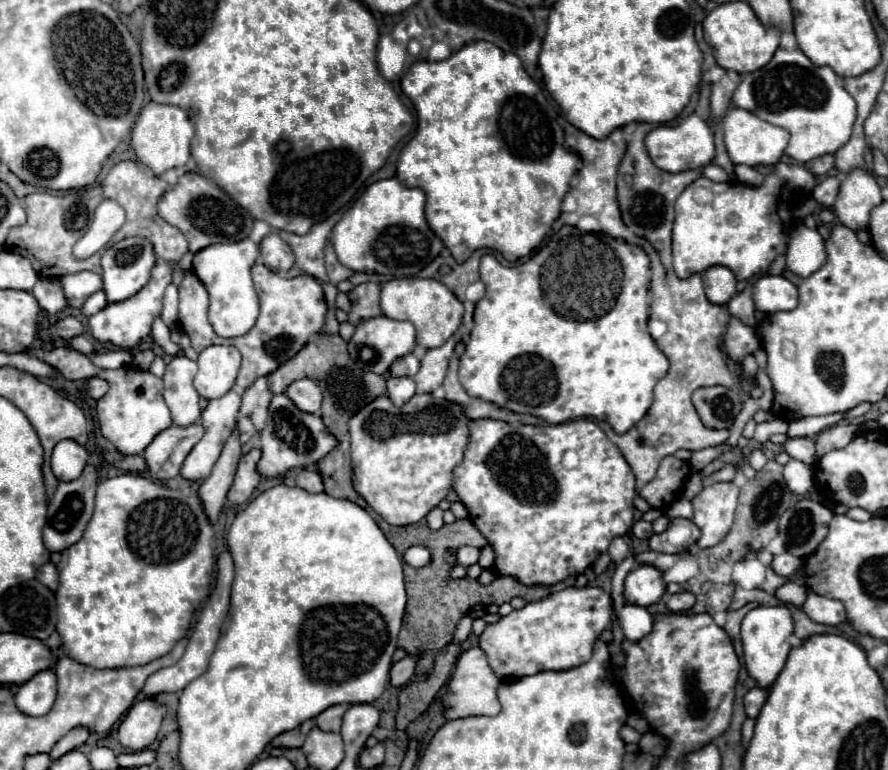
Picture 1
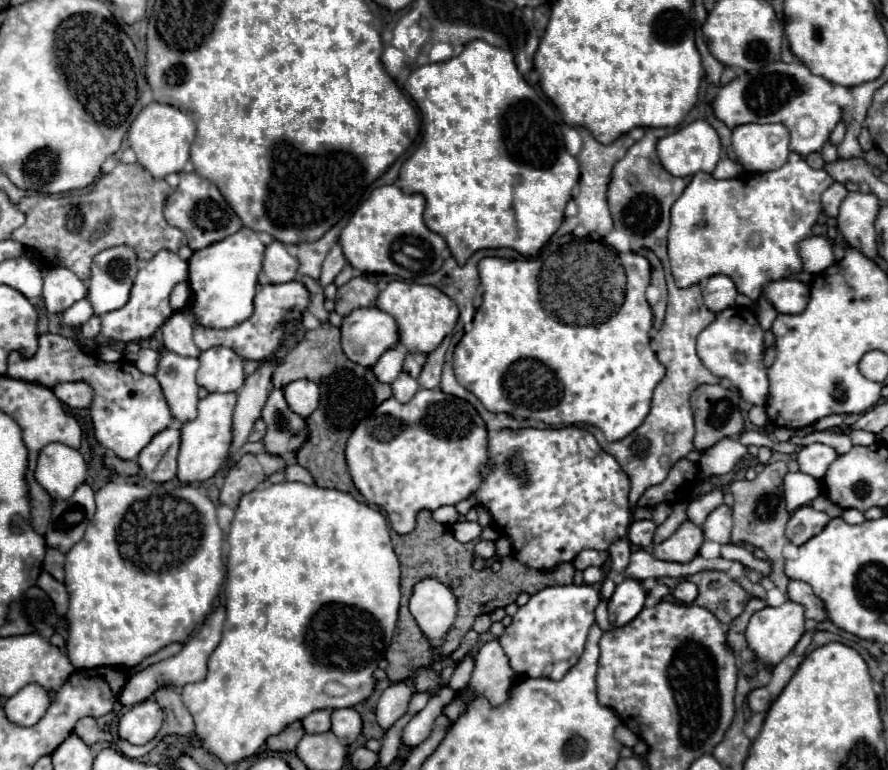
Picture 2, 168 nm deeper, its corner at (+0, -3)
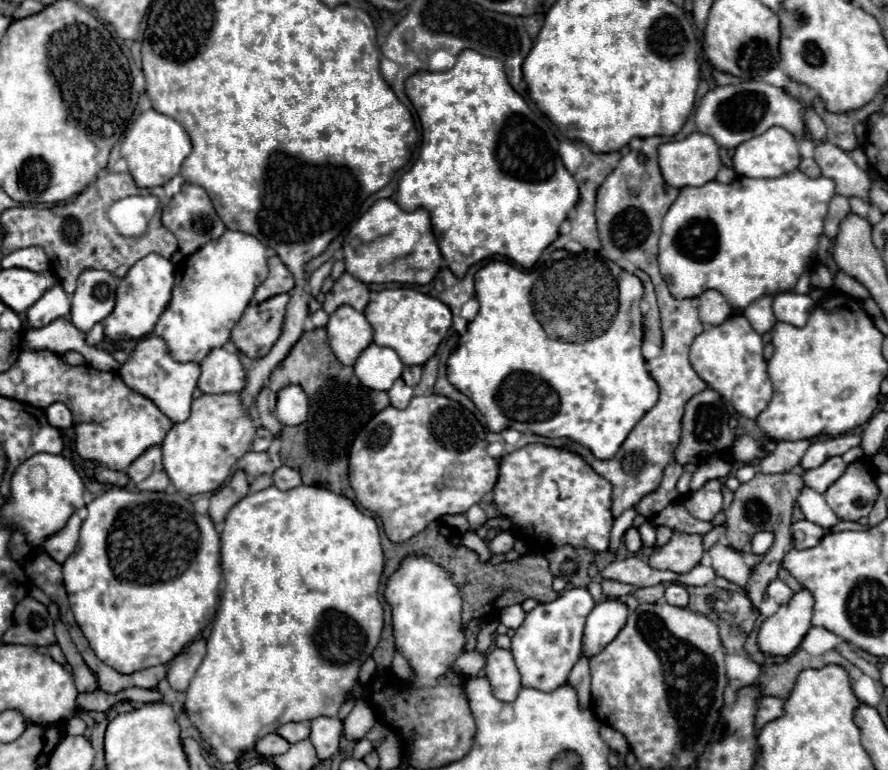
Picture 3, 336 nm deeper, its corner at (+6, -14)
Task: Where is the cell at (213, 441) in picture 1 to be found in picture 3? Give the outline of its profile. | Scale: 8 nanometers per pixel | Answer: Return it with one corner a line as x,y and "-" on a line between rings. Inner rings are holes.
236,393
202,395
194,399
190,417
176,423
162,443
164,469
172,485
184,495
216,491
230,475
232,465
252,449
257,429
258,423
252,413
244,409

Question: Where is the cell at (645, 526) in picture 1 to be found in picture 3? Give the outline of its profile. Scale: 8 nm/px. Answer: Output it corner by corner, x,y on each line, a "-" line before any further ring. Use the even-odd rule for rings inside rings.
630,527
630,529
626,531
626,535
624,535
624,545
626,545
626,549
628,549
630,553
638,553
638,551
642,549
642,539
640,539
638,529

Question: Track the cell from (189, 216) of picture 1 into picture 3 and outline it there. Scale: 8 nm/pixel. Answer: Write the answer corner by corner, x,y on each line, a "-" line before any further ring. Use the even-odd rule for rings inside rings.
184,183
180,193
176,193
170,199
168,207
164,207
164,211
162,211
162,225
176,235
180,251
186,257
196,253
200,247
204,247
204,243
208,243
212,239
220,239
220,235
224,235
224,231
226,231
226,225
216,215
208,193
202,187
192,185
192,183

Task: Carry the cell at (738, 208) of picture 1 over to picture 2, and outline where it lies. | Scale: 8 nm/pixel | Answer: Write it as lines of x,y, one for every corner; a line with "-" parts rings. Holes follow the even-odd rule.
802,158
796,162
786,162
778,170
752,174
746,180
718,180
712,174
696,172
670,210
668,258
674,282
678,288
688,288
704,278
724,274
734,280
740,294
756,302
768,282
790,278
804,270
798,244
812,236
812,226
822,212
820,196
832,182
834,178
826,170
814,170

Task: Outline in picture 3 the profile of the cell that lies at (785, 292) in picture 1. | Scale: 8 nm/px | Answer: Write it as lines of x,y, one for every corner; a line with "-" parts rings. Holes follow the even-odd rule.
798,293
774,295
772,311
776,319
790,323
794,327
804,327
812,309
814,309
814,299
810,295
798,295

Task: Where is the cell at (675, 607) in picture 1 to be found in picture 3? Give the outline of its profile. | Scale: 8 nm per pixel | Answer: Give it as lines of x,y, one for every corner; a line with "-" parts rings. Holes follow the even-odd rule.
672,583
672,585
666,589
664,599
666,599
670,605
676,605
676,607
686,607
686,605
688,605
688,591
686,591
686,587

